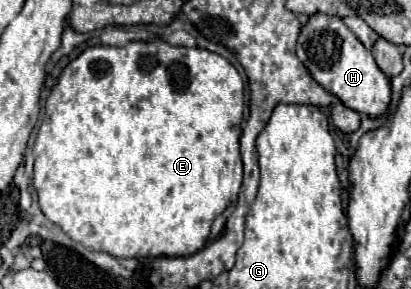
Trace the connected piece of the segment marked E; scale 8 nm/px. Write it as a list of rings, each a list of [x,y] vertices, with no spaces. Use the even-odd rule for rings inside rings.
[[[162,38],[134,40],[126,46],[92,46],[86,48],[74,62],[70,62],[58,84],[52,88],[46,100],[46,116],[38,130],[32,156],[34,156],[34,188],[44,216],[58,224],[72,240],[84,244],[90,250],[106,252],[114,258],[158,258],[158,256],[188,256],[202,250],[208,242],[216,240],[226,220],[218,216],[230,212],[238,200],[242,184],[242,162],[240,162],[240,134],[242,134],[242,112],[244,112],[244,82],[238,70],[220,54],[204,48],[182,48],[172,46]]]

